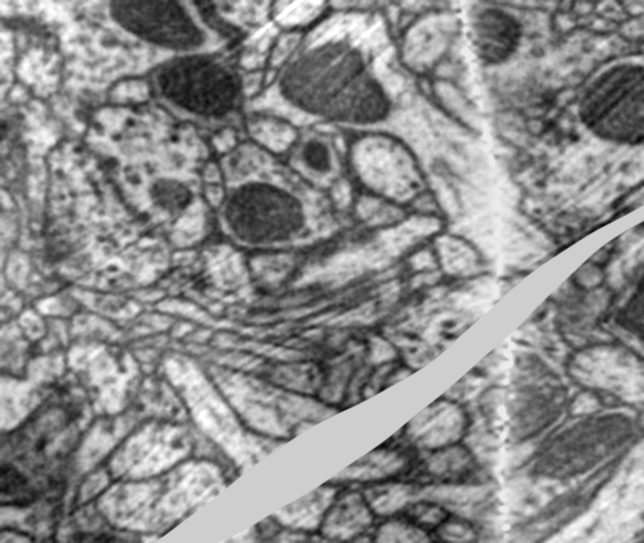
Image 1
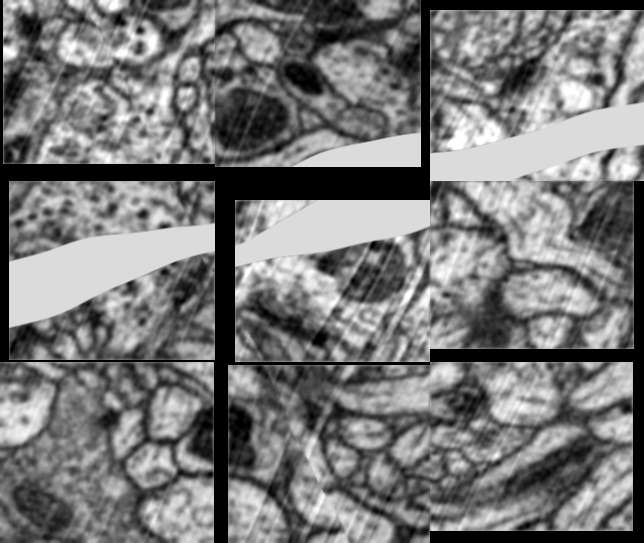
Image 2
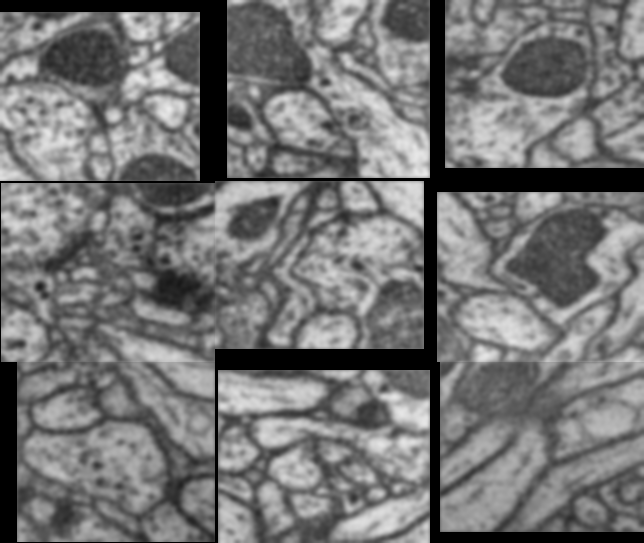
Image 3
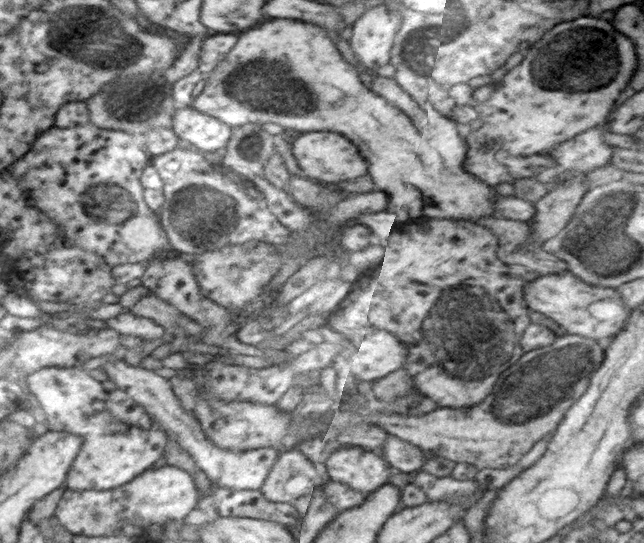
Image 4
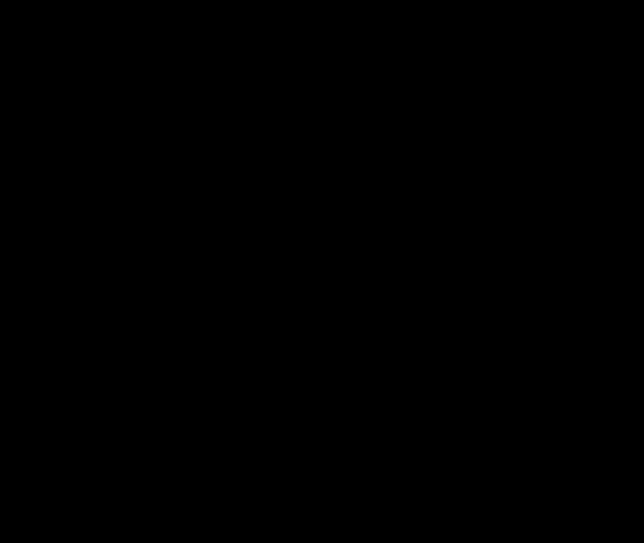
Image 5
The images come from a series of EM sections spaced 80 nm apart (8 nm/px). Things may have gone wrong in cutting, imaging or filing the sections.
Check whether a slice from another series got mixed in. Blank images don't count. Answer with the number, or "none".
none

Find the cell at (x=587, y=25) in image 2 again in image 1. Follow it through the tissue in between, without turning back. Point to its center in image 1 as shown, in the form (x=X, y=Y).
(x=626, y=125)

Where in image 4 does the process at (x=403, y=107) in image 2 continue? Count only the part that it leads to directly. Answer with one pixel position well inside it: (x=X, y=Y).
(x=329, y=159)

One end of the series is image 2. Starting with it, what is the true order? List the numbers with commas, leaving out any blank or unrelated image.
2, 3, 1, 4

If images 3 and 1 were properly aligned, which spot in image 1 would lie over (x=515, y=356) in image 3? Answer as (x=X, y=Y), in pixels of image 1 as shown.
(x=616, y=401)

